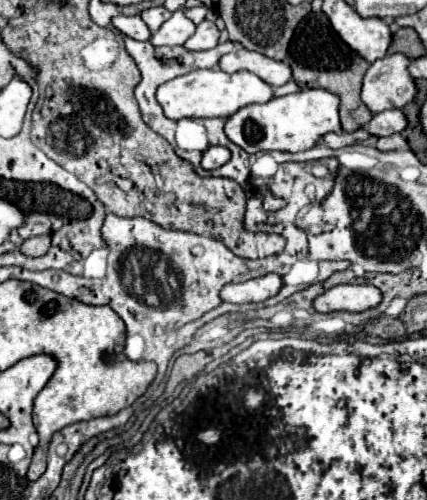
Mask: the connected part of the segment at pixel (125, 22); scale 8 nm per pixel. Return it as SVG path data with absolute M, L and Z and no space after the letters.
M114 16L112 18L112 26L134 40L148 40L150 38L150 30L148 26L144 26L144 20L140 16Z

